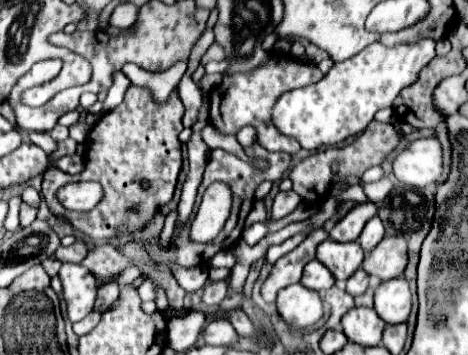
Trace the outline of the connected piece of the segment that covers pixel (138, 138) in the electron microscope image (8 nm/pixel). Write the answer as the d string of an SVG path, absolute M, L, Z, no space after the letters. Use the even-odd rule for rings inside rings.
M132 85L126 91L126 97L122 101L122 105L118 105L114 111L106 113L100 117L100 121L96 125L92 125L84 147L86 147L86 167L80 175L68 175L56 167L50 167L44 173L44 181L42 181L42 197L46 199L50 211L54 215L64 215L66 219L70 219L72 227L82 231L84 235L88 235L90 239L112 239L112 237L124 237L124 235L132 235L136 231L142 231L156 215L156 211L166 205L172 195L174 195L174 187L176 187L176 179L182 167L182 143L178 139L182 127L182 117L184 117L184 103L180 101L178 91L172 91L172 95L164 101L164 103L152 103L152 95L148 95L148 91L144 91L144 87L136 87ZM74 181L98 181L104 189L102 201L92 209L92 211L70 211L66 209L62 203L58 203L56 193L60 187L74 183Z

